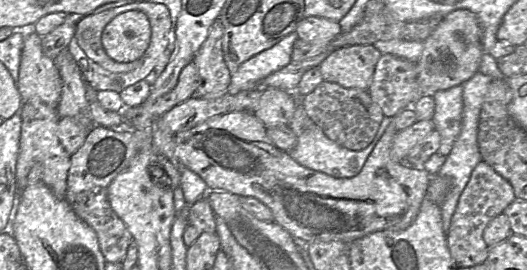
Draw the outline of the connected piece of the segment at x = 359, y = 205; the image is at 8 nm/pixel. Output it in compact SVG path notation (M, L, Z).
M252 112L218 115L174 136L175 159L180 167L199 175L209 191L227 191L258 199L273 213L273 222L305 244L316 241L341 241L346 244L383 230L401 231L415 220L427 196L430 174L423 167L394 162L390 151L397 129L393 120L366 159L361 171L352 178L335 178L296 162L288 152L277 148L266 134L266 127Z

